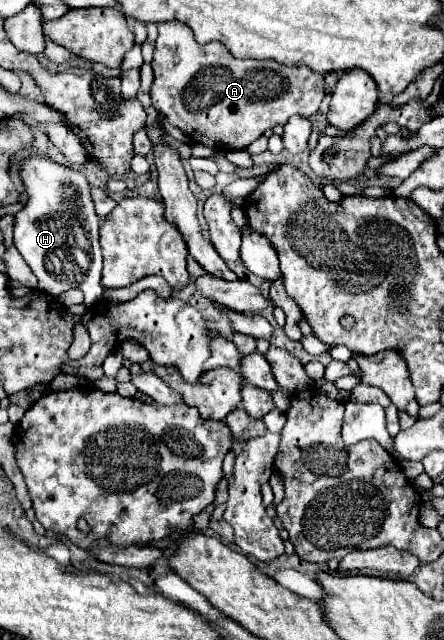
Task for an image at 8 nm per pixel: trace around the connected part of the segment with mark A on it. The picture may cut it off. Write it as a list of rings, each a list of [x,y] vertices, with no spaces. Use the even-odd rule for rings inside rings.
[[[165,21],[157,25],[159,35],[155,41],[153,53],[153,85],[151,85],[151,101],[153,107],[177,129],[207,147],[217,149],[245,149],[263,131],[285,125],[291,115],[311,117],[319,111],[323,101],[323,75],[315,71],[307,71],[307,67],[283,67],[277,61],[257,61],[257,59],[235,59],[225,45],[221,43],[207,43],[199,45],[193,39],[193,31],[181,21]]]

